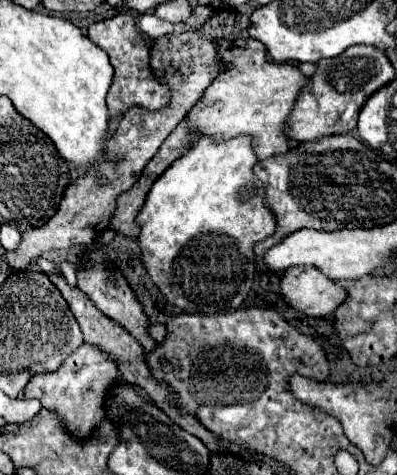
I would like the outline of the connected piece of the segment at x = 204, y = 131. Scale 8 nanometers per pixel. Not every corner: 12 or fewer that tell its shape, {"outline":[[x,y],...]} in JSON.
{"outline":[[245,33],[219,39],[225,69],[185,117],[213,141],[249,135],[259,161],[307,83]]}

